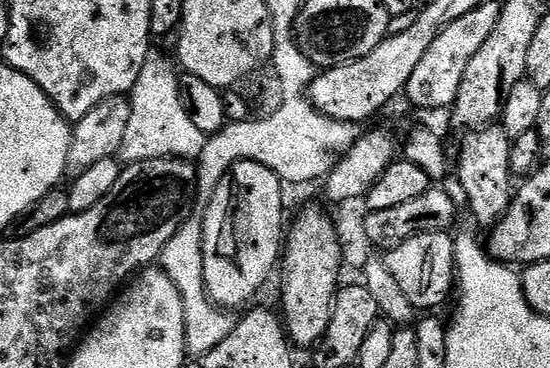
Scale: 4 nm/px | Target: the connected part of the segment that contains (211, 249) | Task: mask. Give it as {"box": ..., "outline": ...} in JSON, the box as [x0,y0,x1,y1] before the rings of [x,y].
{"box":[201,161,284,311],"outline":[[[237,161],[228,172],[224,175],[224,179],[220,179],[220,183],[216,187],[216,191],[208,199],[210,205],[206,209],[206,217],[201,218],[202,222],[202,255],[204,257],[204,283],[206,284],[206,293],[210,296],[210,300],[215,306],[221,307],[223,310],[232,311],[236,305],[249,306],[254,296],[258,293],[258,288],[265,283],[270,277],[270,272],[275,272],[276,266],[280,261],[280,254],[284,249],[284,221],[282,225],[282,189],[284,190],[284,182],[272,171],[268,171],[268,167],[264,167],[255,161]]]}

